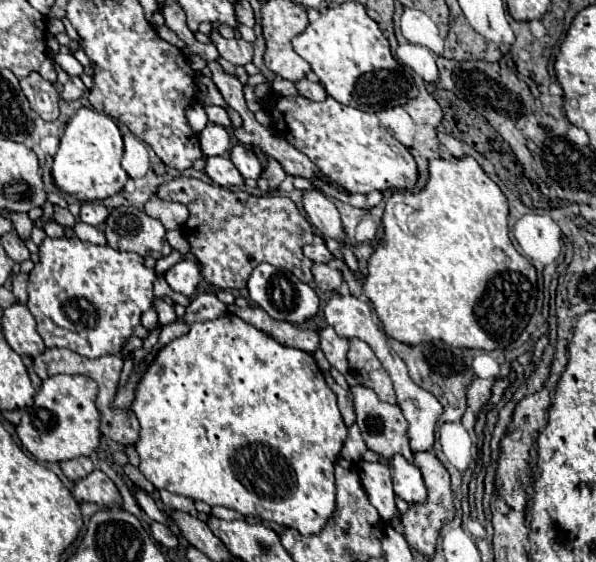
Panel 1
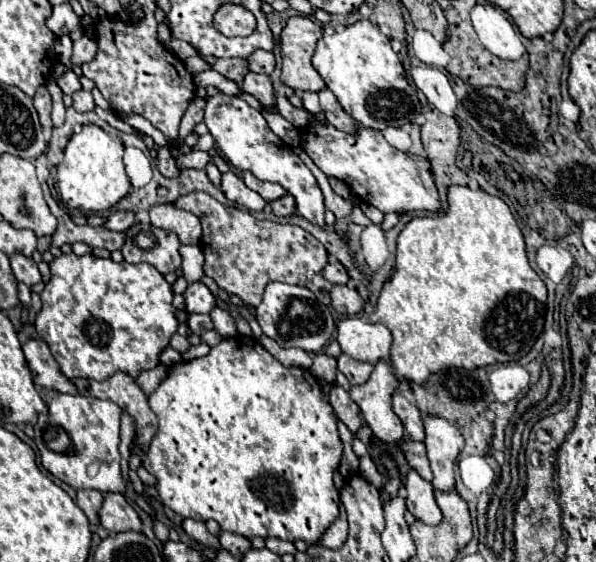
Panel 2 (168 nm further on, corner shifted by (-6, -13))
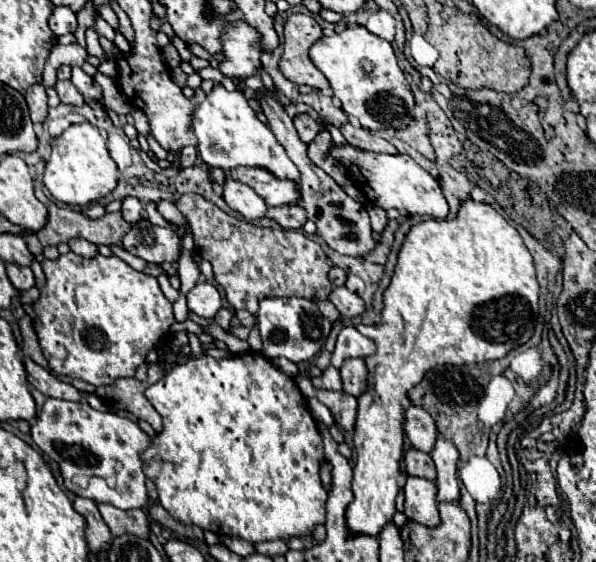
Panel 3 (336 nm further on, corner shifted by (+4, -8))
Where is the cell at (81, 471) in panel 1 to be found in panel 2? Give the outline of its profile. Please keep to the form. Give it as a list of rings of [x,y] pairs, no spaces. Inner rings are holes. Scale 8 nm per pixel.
[[[79,489],[77,491],[77,505],[83,509],[83,513],[89,517],[91,523],[97,523],[97,511],[99,503],[103,501],[103,493],[95,489]]]

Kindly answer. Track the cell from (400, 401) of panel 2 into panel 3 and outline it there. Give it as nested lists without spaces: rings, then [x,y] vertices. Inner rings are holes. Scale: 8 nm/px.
[[[411,406],[405,412],[405,434],[417,450],[423,450],[427,454],[433,452],[435,440],[439,438],[435,420],[419,406]]]

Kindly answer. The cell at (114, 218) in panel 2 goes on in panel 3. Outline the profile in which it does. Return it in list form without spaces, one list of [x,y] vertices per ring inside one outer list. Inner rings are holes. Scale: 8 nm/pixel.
[[[125,198],[123,200],[123,208],[121,208],[121,214],[127,222],[135,224],[141,220],[141,210],[143,210],[143,204],[139,198]]]

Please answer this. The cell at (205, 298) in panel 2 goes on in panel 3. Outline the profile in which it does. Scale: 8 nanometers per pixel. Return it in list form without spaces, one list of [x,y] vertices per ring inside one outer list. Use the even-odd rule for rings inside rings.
[[[197,282],[197,286],[187,294],[187,306],[201,318],[213,318],[221,308],[217,288],[209,282]]]

